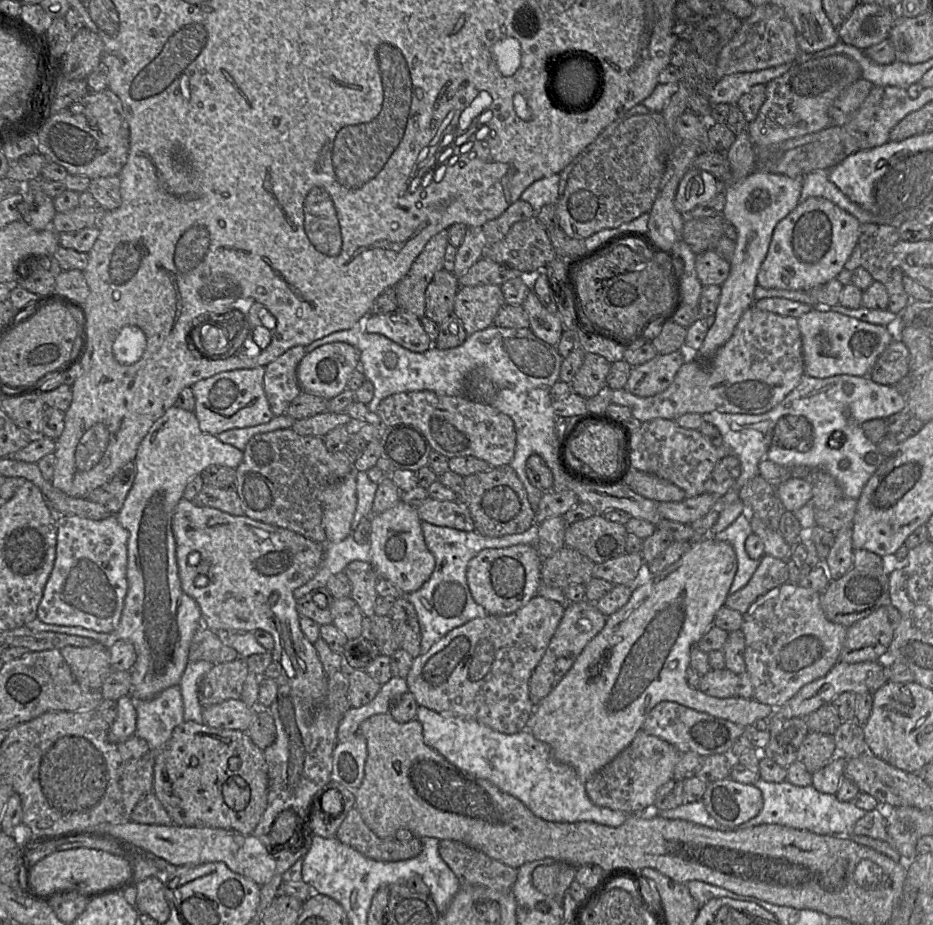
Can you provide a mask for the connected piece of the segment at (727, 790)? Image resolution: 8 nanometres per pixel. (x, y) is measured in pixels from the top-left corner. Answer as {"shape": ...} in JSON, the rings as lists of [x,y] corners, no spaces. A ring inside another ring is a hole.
{"shape":[[[729,777],[709,782],[702,803],[720,825],[732,829],[755,817],[763,806],[761,791]]]}

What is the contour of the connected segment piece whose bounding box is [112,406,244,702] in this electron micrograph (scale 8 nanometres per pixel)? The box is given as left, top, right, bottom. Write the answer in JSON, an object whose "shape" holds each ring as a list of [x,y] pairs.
{"shape":[[[173,406],[156,420],[138,446],[134,459],[136,475],[122,508],[116,517],[129,533],[127,543],[128,590],[119,625],[112,632],[117,640],[129,642],[135,649],[136,661],[130,669],[129,696],[136,701],[149,700],[163,690],[178,685],[188,663],[188,652],[193,636],[202,627],[202,614],[197,602],[185,594],[181,587],[176,559],[176,541],[173,518],[178,502],[183,498],[188,482],[210,465],[237,468],[244,453],[221,442],[215,435],[204,433],[193,411]]]}

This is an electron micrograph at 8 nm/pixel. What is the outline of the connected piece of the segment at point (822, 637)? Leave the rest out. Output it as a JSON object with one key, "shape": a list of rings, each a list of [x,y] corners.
{"shape":[[[784,583],[760,596],[743,614],[741,631],[745,637],[744,660],[750,676],[753,699],[777,708],[791,699],[804,685],[825,676],[838,662],[847,627],[829,621],[820,606],[820,594],[796,583]]]}

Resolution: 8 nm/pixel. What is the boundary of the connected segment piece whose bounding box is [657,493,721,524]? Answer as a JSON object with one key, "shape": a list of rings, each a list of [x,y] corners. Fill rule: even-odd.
{"shape":[[[708,493],[686,497],[679,502],[658,502],[657,511],[662,519],[691,524],[705,516],[715,505],[718,498]]]}

